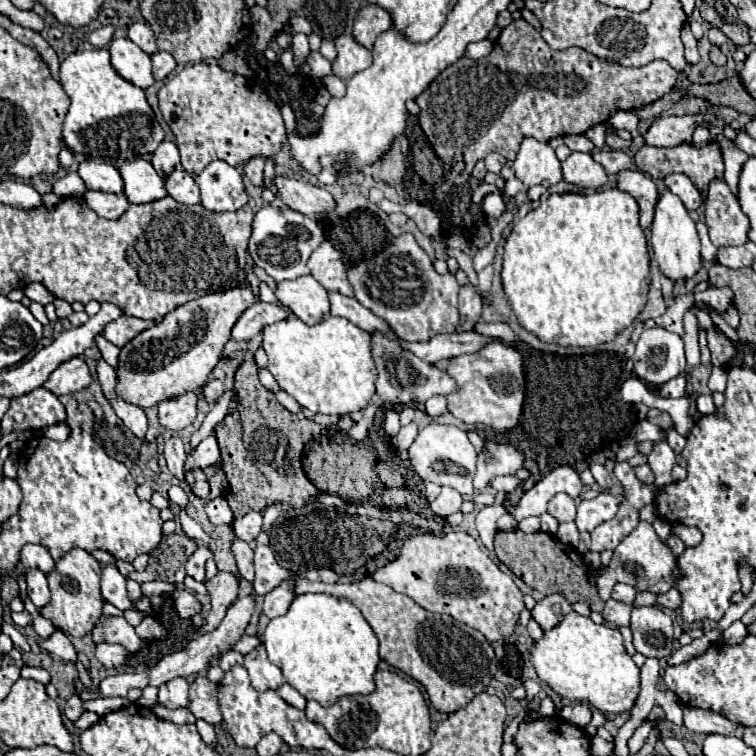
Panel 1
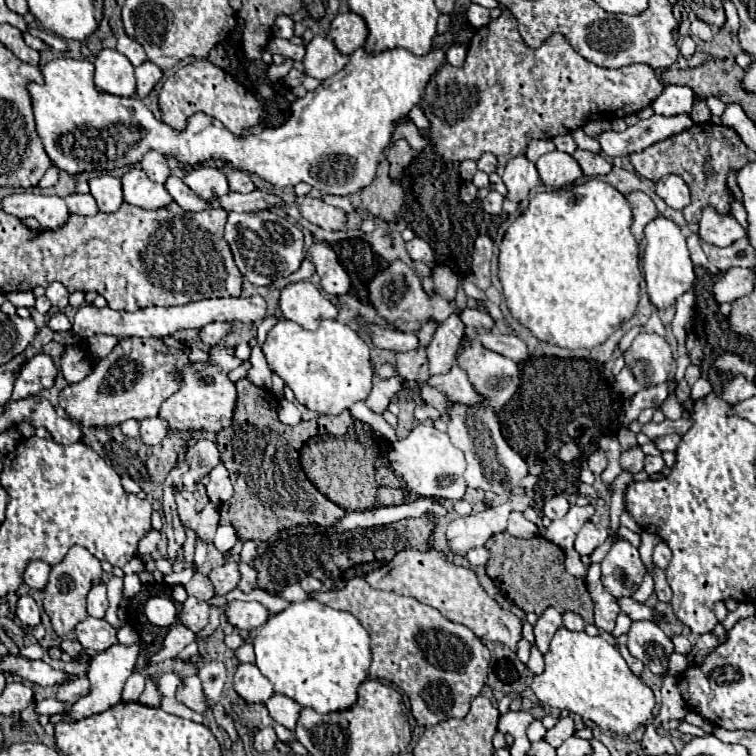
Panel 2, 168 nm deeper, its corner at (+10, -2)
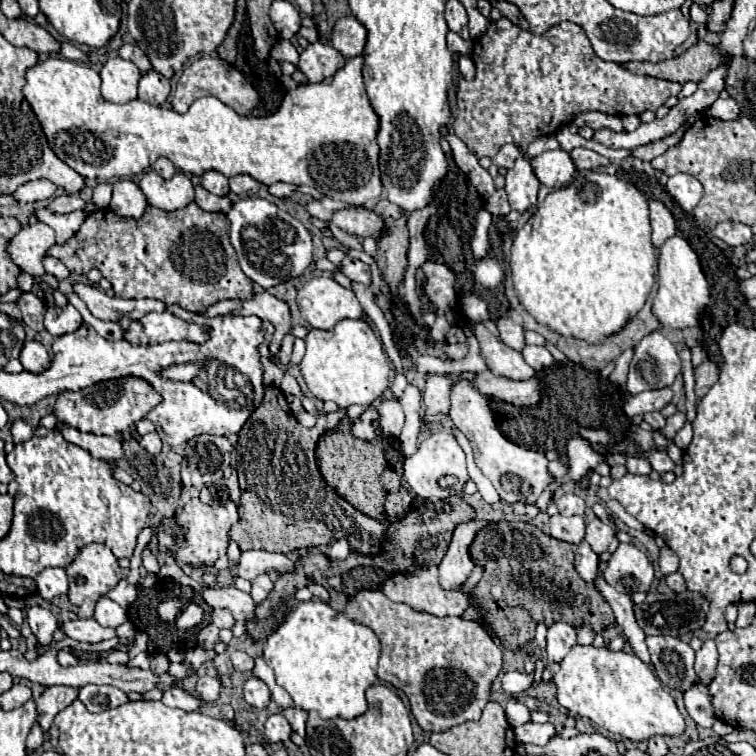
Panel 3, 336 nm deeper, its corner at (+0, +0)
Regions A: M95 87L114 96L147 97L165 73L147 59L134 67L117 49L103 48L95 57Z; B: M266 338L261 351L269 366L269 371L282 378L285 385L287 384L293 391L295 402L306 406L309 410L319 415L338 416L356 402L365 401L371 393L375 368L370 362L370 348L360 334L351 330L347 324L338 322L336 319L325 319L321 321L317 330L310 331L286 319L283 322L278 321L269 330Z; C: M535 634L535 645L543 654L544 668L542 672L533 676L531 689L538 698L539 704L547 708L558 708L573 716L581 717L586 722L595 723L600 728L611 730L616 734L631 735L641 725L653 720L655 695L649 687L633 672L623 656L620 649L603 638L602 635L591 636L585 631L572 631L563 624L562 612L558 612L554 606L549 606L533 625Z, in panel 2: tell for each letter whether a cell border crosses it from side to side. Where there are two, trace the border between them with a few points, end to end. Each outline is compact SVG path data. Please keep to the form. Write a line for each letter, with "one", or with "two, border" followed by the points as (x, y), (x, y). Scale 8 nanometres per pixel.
A: two, border (134, 67), (133, 74), (136, 94)
B: one
C: two, border (563, 625), (554, 632), (547, 651), (543, 654)

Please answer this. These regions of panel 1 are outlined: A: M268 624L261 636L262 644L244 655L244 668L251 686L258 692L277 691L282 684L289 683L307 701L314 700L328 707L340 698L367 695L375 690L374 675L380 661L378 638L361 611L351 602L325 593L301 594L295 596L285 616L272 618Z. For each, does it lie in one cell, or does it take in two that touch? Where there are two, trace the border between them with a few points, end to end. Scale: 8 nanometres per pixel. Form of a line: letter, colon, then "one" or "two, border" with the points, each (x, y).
A: two, border (263, 643), (267, 657), (280, 670), (284, 682)

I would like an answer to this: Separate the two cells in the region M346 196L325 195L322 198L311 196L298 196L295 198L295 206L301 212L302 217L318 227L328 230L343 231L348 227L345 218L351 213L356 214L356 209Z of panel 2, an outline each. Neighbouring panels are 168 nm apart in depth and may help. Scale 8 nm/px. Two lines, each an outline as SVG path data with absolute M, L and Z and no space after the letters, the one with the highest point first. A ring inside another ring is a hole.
M325 195L322 196L322 200L331 206L335 206L336 208L342 209L346 212L348 216L351 215L351 213L356 214L356 209L353 208L351 205L352 203L349 202L349 198L346 196L335 196L335 195Z
M307 195L298 196L295 198L295 206L303 218L326 231L343 231L348 227L348 224L345 224L345 218L348 219L346 212L324 202L322 198L311 198Z

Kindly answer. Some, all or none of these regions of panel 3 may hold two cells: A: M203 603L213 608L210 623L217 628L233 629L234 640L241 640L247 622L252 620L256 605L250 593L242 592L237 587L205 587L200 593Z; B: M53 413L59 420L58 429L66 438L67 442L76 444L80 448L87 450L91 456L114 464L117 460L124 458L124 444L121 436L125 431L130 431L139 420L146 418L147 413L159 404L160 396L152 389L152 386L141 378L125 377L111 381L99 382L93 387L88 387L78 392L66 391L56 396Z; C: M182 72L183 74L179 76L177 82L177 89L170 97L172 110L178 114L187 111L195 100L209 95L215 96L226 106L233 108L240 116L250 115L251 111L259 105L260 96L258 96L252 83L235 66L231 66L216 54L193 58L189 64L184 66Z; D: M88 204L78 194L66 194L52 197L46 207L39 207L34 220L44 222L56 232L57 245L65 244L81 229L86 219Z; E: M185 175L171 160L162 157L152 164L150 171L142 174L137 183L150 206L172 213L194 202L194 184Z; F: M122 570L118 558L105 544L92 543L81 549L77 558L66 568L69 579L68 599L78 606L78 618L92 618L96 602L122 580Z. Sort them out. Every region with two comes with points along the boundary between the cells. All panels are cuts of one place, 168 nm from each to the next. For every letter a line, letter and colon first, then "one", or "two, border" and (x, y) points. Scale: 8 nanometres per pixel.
A: two, border (213, 609), (226, 608), (234, 617), (233, 629)
B: two, border (60, 423), (75, 427), (83, 432), (120, 437)
C: one
D: two, border (46, 206), (46, 209), (53, 213), (67, 213), (76, 209), (84, 210)
E: two, border (151, 170), (165, 178), (169, 178), (177, 170)
F: one

